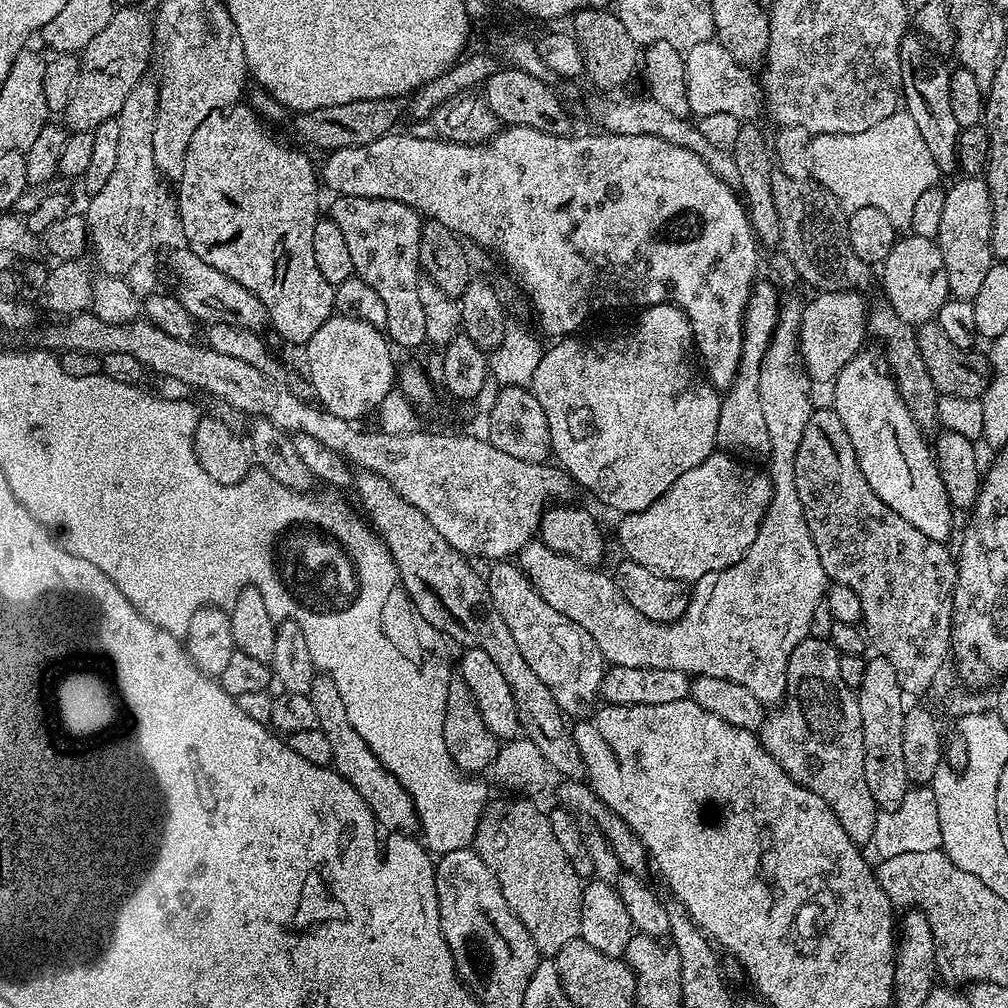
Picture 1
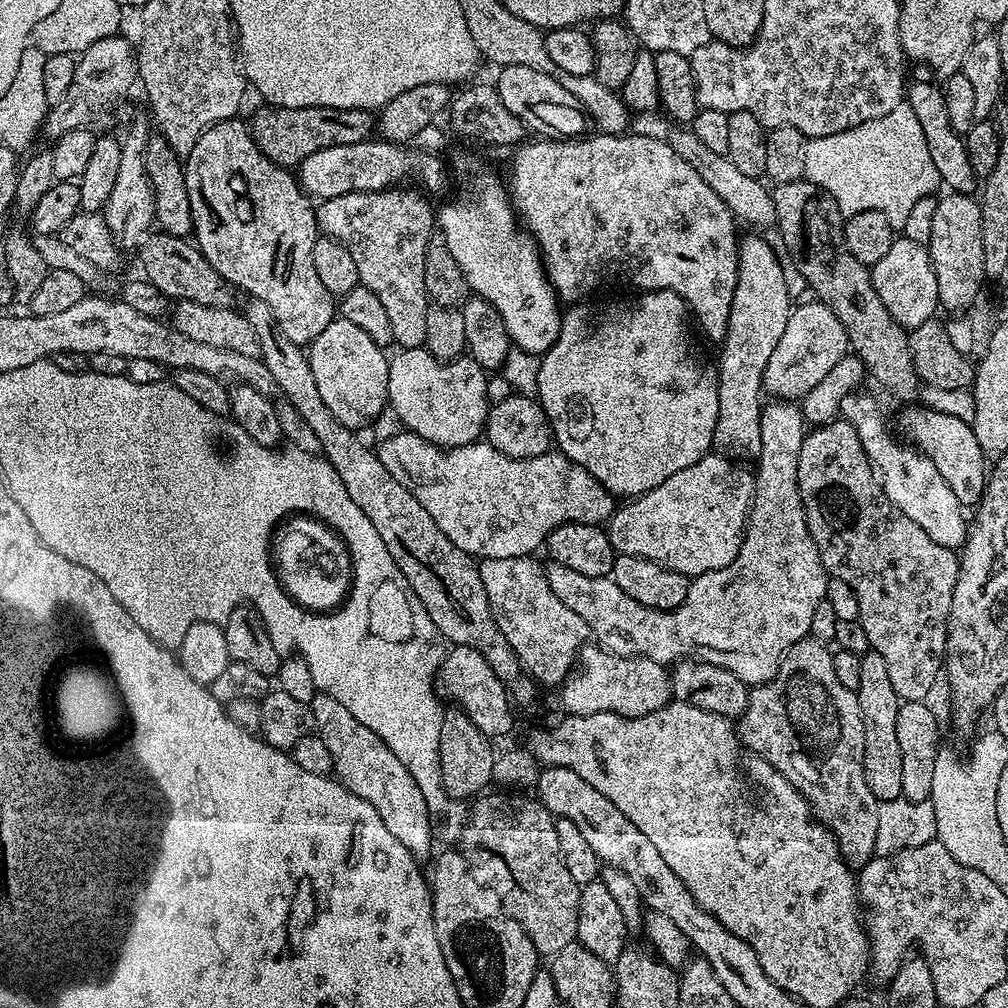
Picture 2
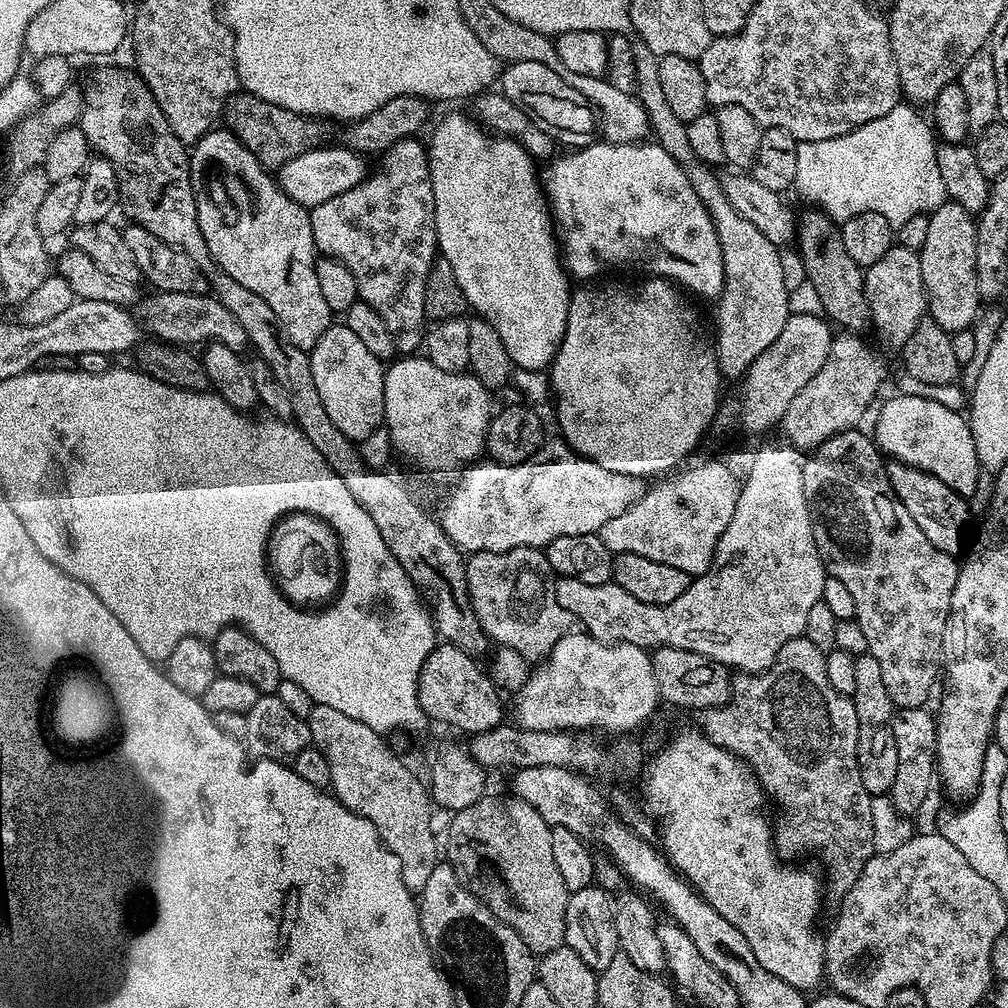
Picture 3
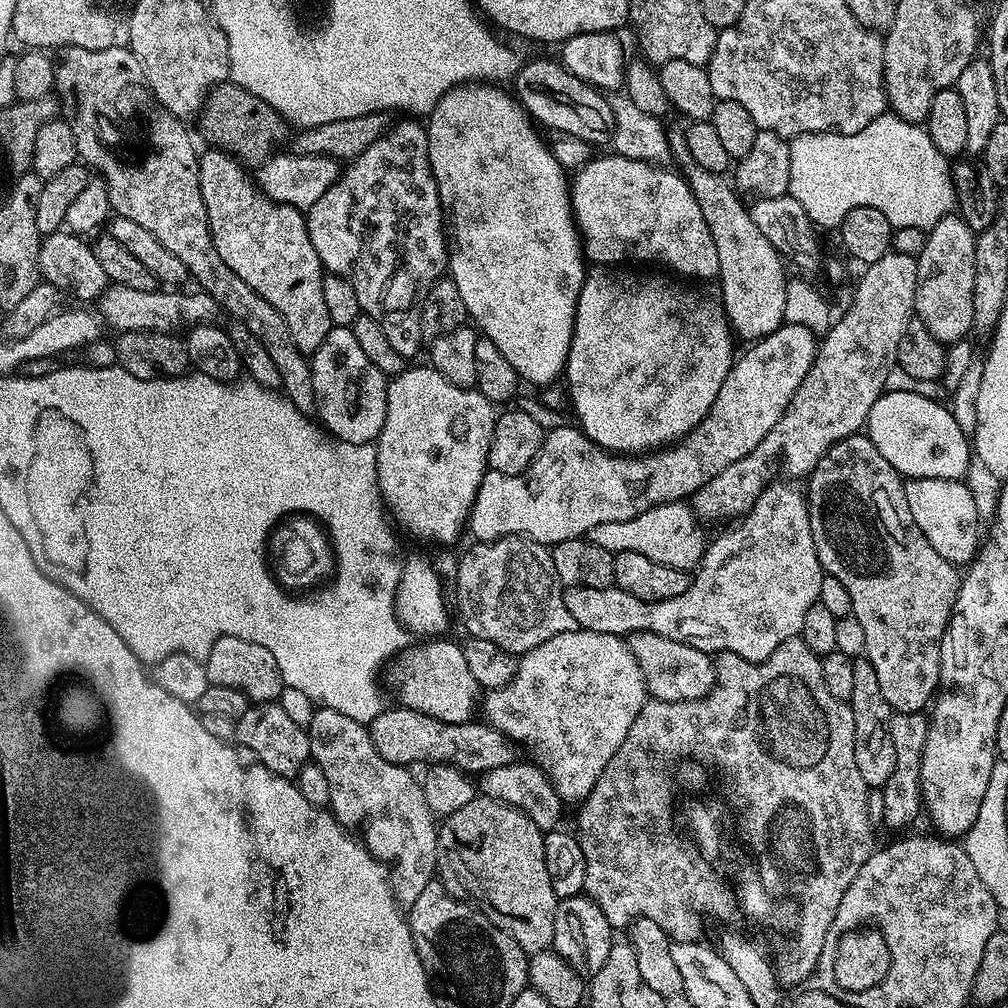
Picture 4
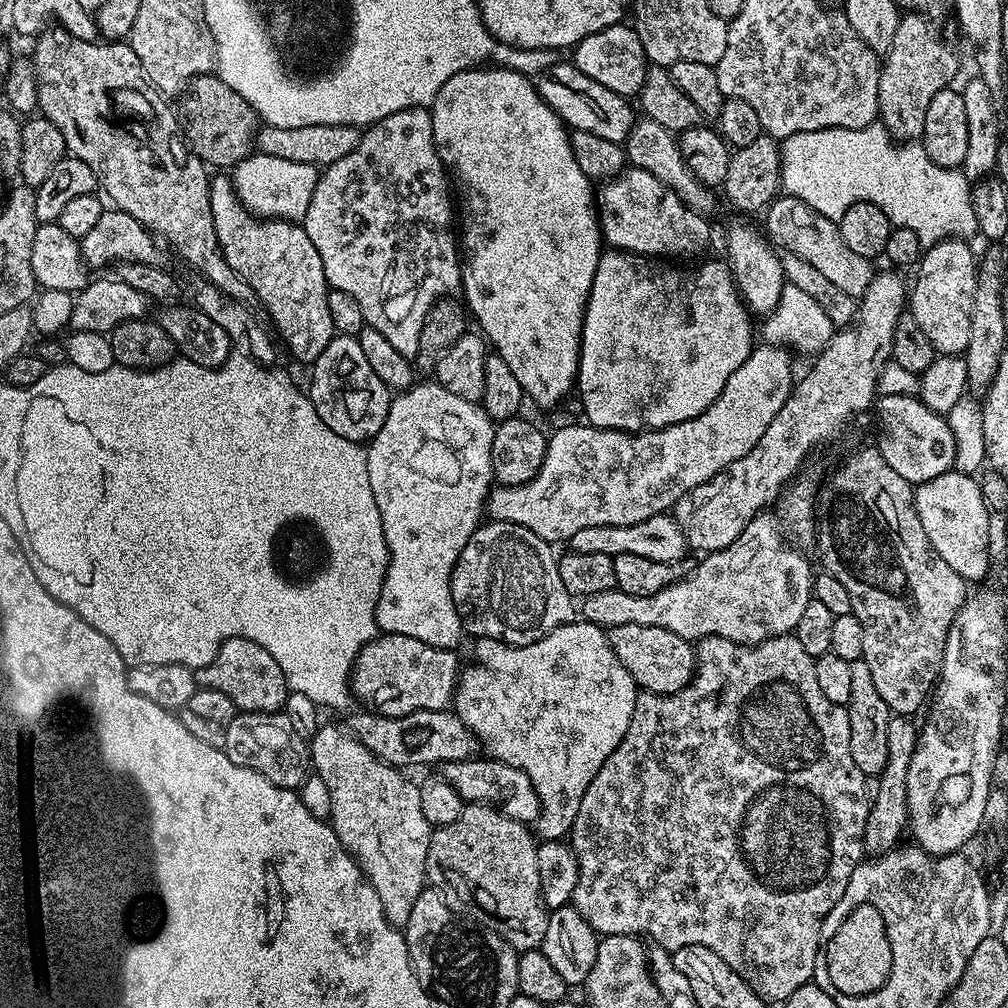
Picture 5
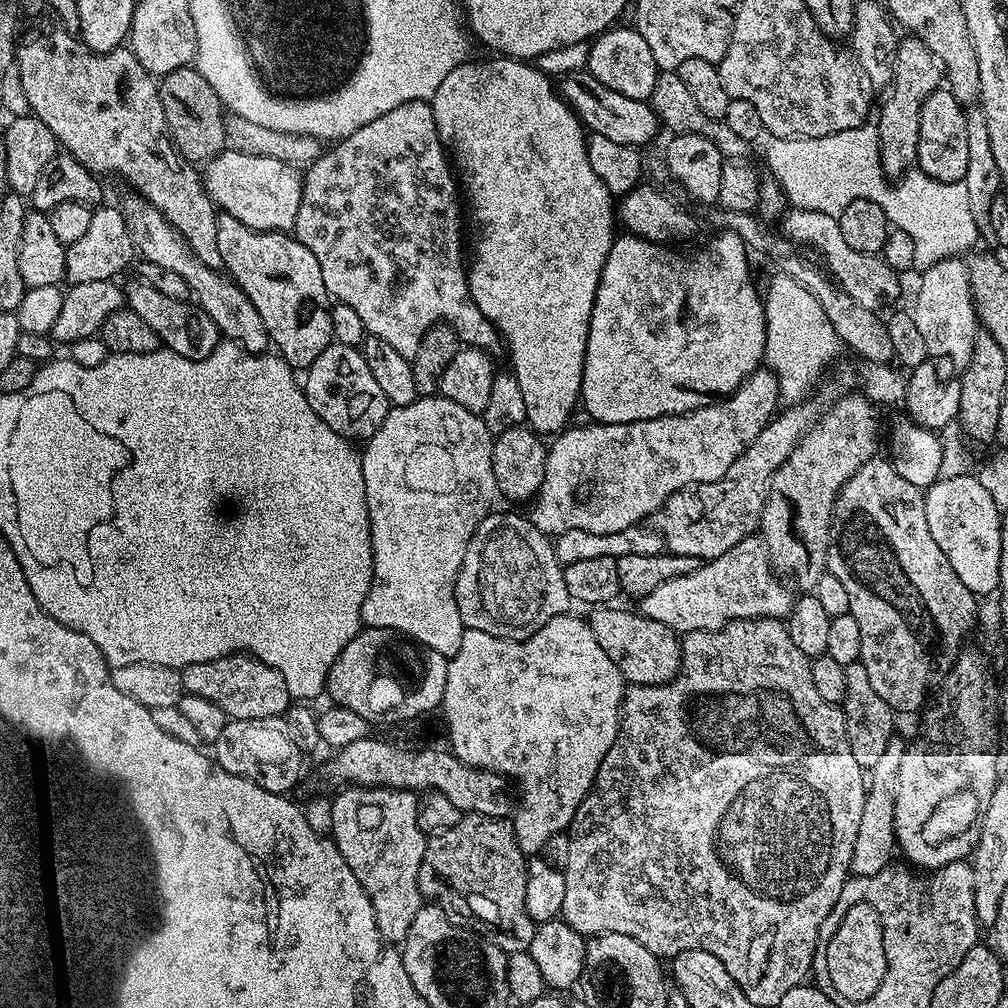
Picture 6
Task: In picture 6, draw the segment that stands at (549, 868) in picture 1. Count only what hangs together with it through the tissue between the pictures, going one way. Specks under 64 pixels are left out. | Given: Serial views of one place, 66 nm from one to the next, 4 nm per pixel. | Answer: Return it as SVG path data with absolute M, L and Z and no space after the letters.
M461 815L460 821L427 837L422 866L416 884L425 901L434 903L459 928L469 928L504 952L523 952L531 946L537 923L526 914L526 853L520 849L516 834L507 819L498 816Z

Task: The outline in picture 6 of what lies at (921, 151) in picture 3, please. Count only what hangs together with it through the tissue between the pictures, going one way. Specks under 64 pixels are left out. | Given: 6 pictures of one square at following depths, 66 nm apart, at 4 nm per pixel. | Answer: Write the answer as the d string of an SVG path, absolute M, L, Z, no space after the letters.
M865 122L859 128L826 134L822 138L785 136L769 139L767 142L769 144L764 148L764 156L768 159L771 175L786 196L857 196L866 199L872 196L869 201L878 202L878 206L886 210L889 225L898 230L906 230L906 234L914 238L914 262L917 269L923 270L957 254L967 253L977 247L976 239L981 239L982 233L976 228L974 214L970 214L970 198L963 182L938 182L925 172L909 170L895 181L896 188L888 185L891 184L889 177L885 176L880 165L880 139L875 123Z

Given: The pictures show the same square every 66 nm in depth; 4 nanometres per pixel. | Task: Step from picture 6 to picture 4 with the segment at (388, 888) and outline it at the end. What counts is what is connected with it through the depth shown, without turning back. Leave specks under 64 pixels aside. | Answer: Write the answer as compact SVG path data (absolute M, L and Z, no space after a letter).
M317 707L306 731L312 751L311 759L318 766L322 766L330 782L332 815L349 830L361 828L369 852L390 866L392 891L397 904L410 906L418 902L418 894L426 890L426 886L438 872L438 820L433 816L430 806L426 806L423 783L417 777L415 780L407 767L395 765L394 762L382 758L371 740L369 729L354 718L346 718L346 714L338 714L338 710Z

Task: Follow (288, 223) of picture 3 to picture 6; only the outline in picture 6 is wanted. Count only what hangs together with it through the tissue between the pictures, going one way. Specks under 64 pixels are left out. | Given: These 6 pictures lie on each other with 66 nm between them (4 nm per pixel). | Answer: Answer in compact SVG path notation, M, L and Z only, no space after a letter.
M221 215L218 219L218 254L222 254L223 271L235 280L236 285L254 302L254 310L258 310L262 318L262 326L266 326L266 334L271 347L293 368L306 370L333 343L332 323L330 322L330 297L326 290L326 282L322 282L322 266L318 266L318 258L310 254L306 246L297 240L295 235L287 232L259 232L233 216Z

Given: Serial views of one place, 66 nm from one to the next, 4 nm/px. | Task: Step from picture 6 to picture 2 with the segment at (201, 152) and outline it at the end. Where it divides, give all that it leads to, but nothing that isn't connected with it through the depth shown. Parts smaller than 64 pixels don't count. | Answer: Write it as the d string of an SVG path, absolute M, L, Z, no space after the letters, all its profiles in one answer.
M263 106L250 119L250 131L254 142L275 164L295 169L314 150L326 150L326 146L350 146L354 142L369 139L374 132L374 116L366 108L331 108L330 106L306 106L305 108L278 108Z

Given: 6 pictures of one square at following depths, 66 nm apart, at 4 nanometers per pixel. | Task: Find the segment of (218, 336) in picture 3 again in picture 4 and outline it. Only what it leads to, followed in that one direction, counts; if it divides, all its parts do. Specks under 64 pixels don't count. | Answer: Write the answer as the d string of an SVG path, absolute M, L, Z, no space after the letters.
M112 284L105 290L98 301L98 312L103 323L116 328L117 333L121 332L167 332L169 334L180 334L197 324L211 324L217 319L218 309L214 298L210 298L207 292L195 290L196 292L180 292L184 290L157 290L147 292L146 290L130 290L125 284Z

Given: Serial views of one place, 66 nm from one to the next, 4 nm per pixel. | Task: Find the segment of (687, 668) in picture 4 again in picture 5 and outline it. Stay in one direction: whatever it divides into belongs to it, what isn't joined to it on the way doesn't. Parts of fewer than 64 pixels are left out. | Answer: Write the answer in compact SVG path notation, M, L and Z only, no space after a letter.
M637 624L614 626L607 629L607 634L618 662L630 670L630 678L634 678L637 689L669 696L692 683L696 675L696 649L678 634L662 630L662 626Z

